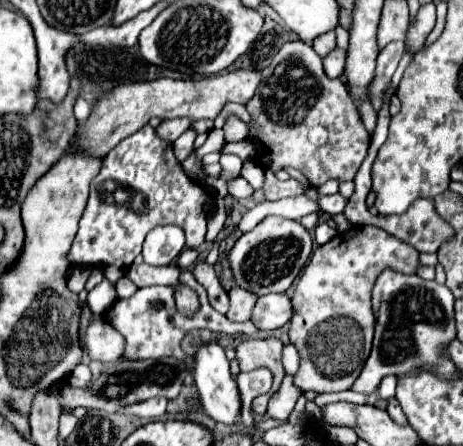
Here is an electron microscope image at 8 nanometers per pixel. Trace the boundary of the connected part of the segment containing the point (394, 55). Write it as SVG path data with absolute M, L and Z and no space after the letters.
M391 42L387 44L381 52L379 52L379 58L377 58L377 72L375 72L375 80L373 80L373 88L383 92L389 82L391 82L391 76L403 56L403 42Z

